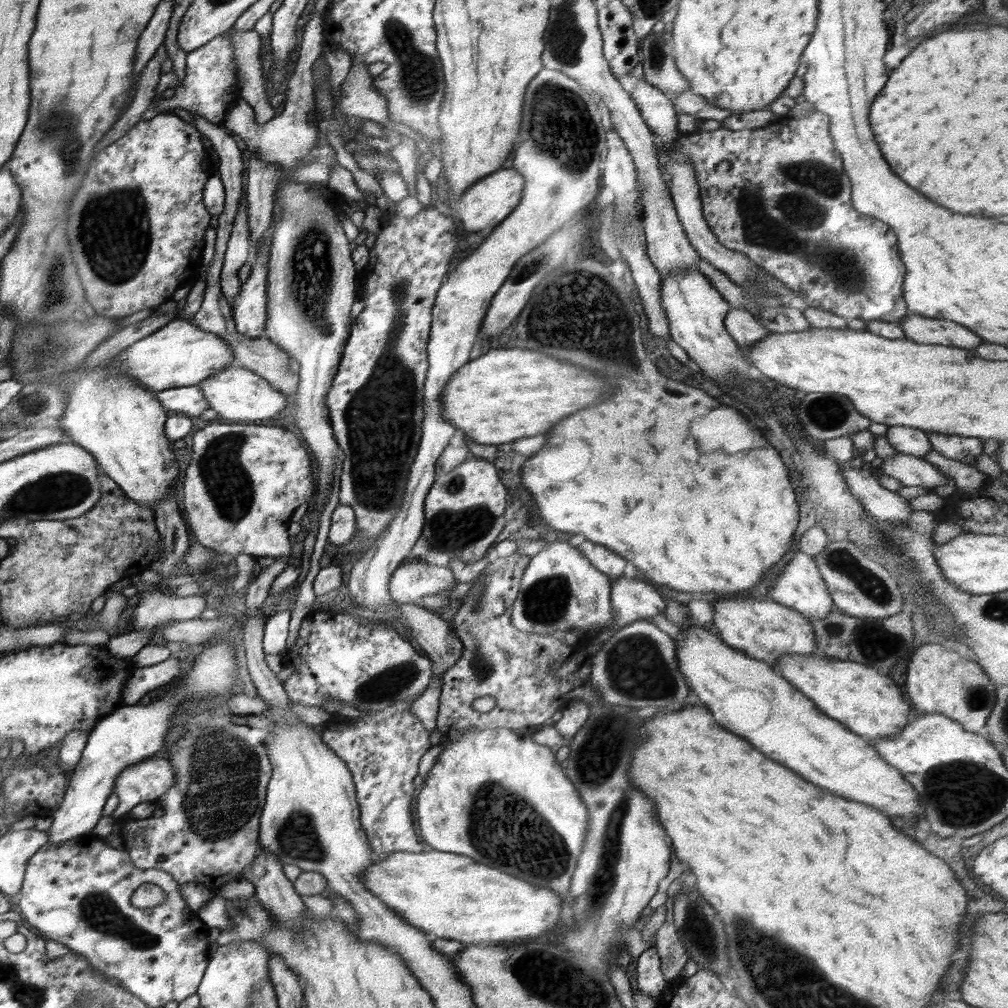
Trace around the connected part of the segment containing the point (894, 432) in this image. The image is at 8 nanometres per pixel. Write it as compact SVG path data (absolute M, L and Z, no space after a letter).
M890 427L885 437L898 453L924 459L933 451L928 433L916 428Z

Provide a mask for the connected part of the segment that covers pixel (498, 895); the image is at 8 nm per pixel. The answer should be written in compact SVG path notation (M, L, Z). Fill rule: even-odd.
M394 852L386 860L377 859L362 872L362 883L368 891L389 906L402 919L433 939L452 939L465 945L480 941L502 942L514 938L536 938L552 934L558 928L562 912L562 896L548 888L536 888L524 880L508 876L496 868L474 862L470 856L449 852Z

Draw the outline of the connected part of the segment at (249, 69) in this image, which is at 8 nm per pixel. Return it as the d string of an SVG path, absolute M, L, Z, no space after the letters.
M234 26L226 33L234 46L235 78L241 91L239 99L252 106L256 124L264 126L278 113L270 104L270 98L266 93L266 80L260 56L260 46L262 46L260 34L254 29L238 31Z

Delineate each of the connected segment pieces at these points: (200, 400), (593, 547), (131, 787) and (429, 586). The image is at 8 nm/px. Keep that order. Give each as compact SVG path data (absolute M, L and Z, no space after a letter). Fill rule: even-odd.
M198 385L170 388L154 393L169 414L186 415L198 420L204 410L210 409L210 403L204 399Z
M587 540L579 544L578 548L592 566L606 574L611 582L623 576L627 561L611 552L608 547Z
M148 757L122 769L114 793L119 798L112 818L126 817L140 802L154 802L174 785L174 770L168 759Z
M406 560L390 577L390 598L396 603L419 602L430 594L452 592L456 578L449 567L432 565L424 560Z

